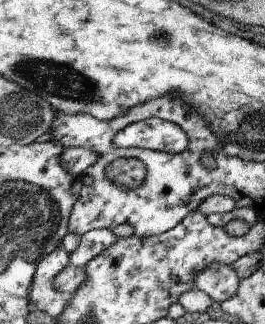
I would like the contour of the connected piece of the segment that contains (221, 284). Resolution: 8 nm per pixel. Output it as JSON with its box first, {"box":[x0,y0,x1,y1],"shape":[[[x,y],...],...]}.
{"box":[195,265,241,307],"shape":[[[213,265],[197,277],[195,289],[207,293],[213,299],[213,305],[217,307],[223,301],[231,301],[237,295],[239,283],[241,283],[241,279],[239,279],[239,275],[235,273],[233,267]]]}

